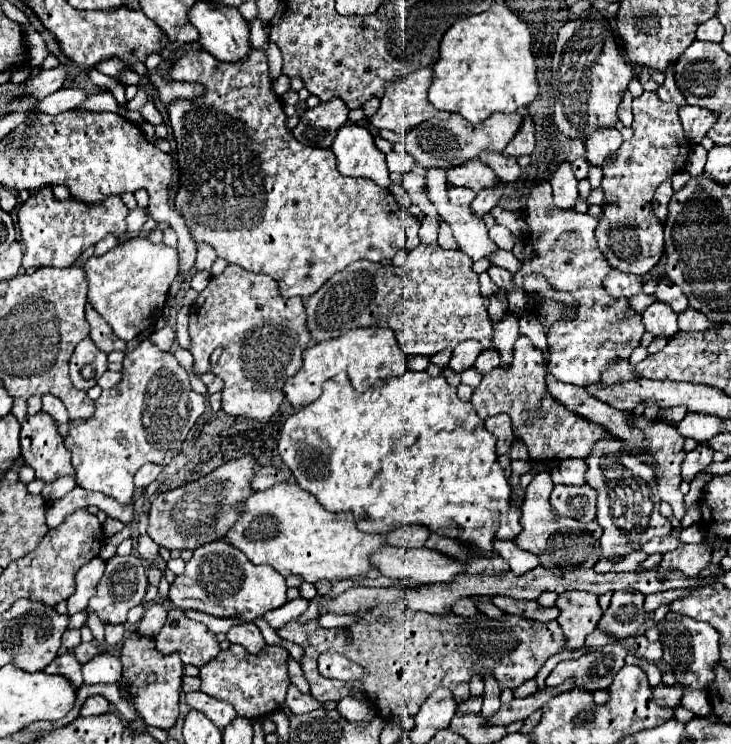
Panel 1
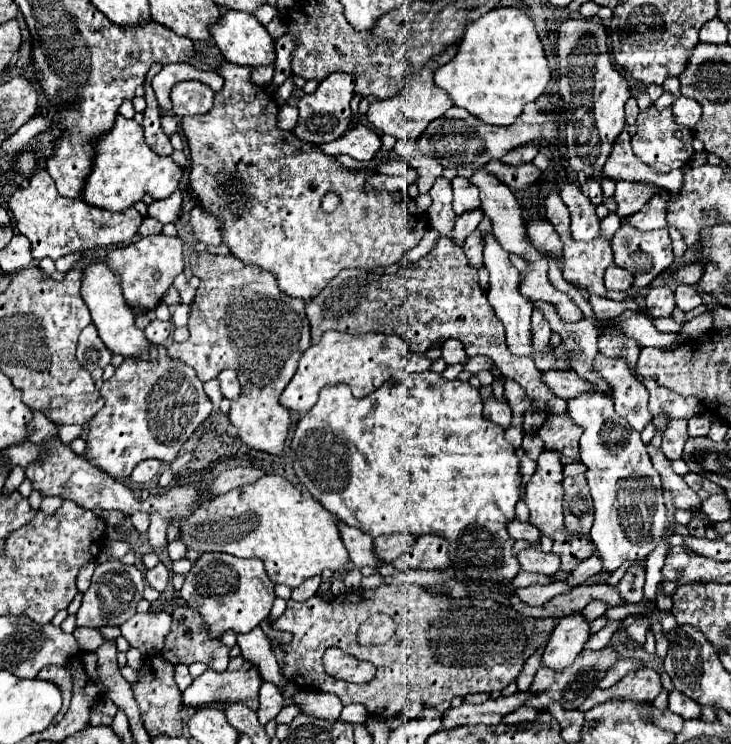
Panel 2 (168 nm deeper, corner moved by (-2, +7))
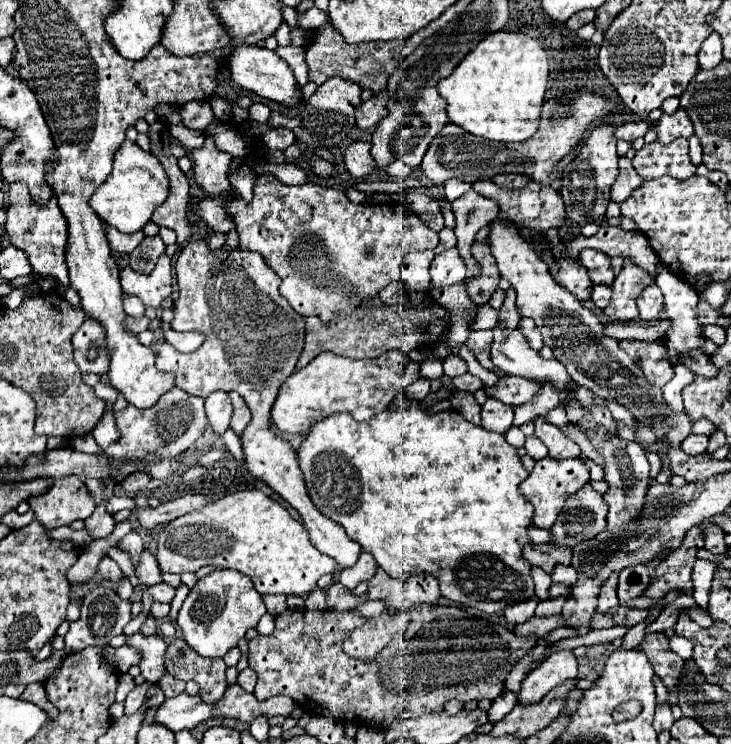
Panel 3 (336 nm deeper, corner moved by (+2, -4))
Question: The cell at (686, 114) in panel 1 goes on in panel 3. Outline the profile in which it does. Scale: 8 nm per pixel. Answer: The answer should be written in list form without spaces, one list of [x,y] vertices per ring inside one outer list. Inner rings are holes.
[[[681,108],[675,112],[675,114],[671,114],[671,116],[667,116],[667,114],[663,114],[661,118],[659,118],[659,122],[657,122],[657,140],[661,142],[661,144],[671,144],[673,140],[677,140],[677,138],[689,138],[689,136],[693,136],[693,124],[691,124],[691,120],[689,120],[689,116],[687,116],[687,112],[683,112]]]

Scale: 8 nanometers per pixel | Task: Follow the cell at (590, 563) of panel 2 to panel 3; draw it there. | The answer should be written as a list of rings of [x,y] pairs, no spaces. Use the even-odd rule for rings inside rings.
[[[559,596],[559,598],[549,598],[549,600],[541,600],[537,610],[535,610],[535,616],[553,616],[553,614],[559,614],[563,604],[565,604],[565,596]]]

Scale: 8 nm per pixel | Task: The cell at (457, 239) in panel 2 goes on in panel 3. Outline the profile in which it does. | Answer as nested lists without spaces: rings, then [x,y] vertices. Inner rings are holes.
[[[451,248],[435,256],[431,266],[431,280],[435,286],[459,284],[465,280],[467,268],[463,268],[463,260],[459,260],[459,250]]]

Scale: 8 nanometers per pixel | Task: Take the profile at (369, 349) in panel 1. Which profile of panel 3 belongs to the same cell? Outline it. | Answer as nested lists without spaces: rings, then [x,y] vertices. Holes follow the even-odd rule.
[[[399,350],[385,352],[373,360],[353,360],[335,356],[333,352],[321,352],[305,368],[283,382],[271,410],[271,420],[281,432],[289,434],[305,434],[315,418],[329,416],[333,412],[351,412],[359,422],[369,420],[415,382],[413,378],[405,378],[405,358],[407,356]]]

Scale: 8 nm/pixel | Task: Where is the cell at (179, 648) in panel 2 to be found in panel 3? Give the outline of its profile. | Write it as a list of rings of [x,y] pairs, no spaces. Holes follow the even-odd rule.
[[[175,638],[165,654],[165,668],[171,676],[181,680],[195,680],[201,690],[199,696],[205,702],[217,702],[225,688],[225,662],[221,658],[203,658],[193,652],[183,638]]]

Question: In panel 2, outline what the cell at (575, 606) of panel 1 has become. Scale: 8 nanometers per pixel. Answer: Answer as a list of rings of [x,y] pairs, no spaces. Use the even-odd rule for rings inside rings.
[[[577,613],[575,617],[559,619],[545,647],[541,659],[543,667],[549,667],[553,671],[565,669],[583,651],[587,639],[589,639],[589,623],[583,619],[581,613]]]

